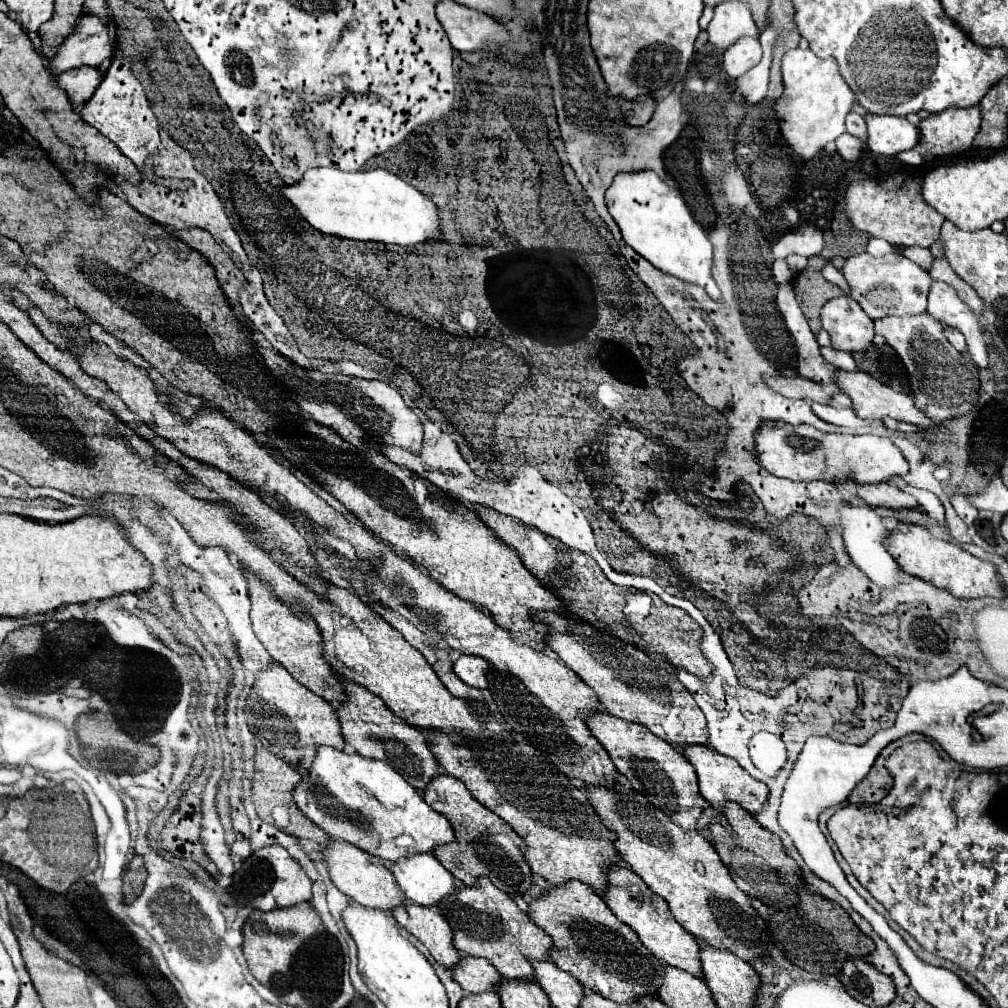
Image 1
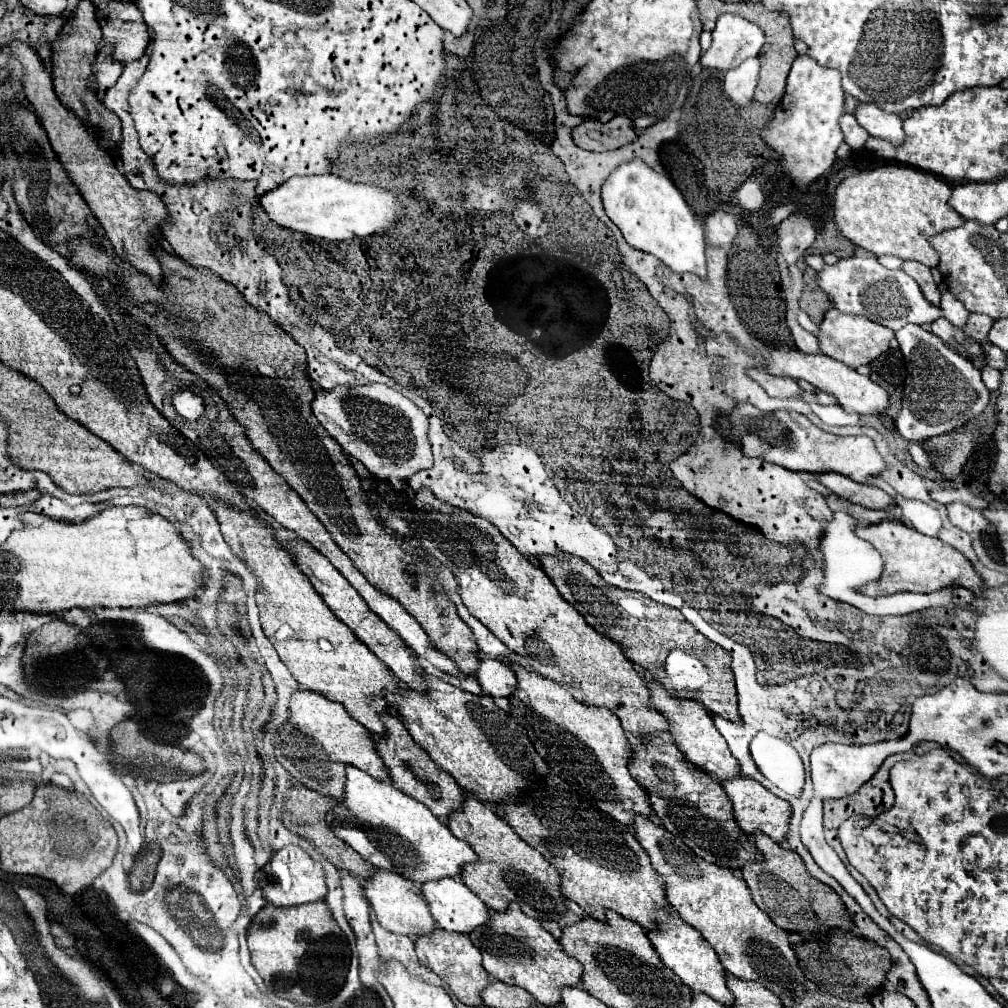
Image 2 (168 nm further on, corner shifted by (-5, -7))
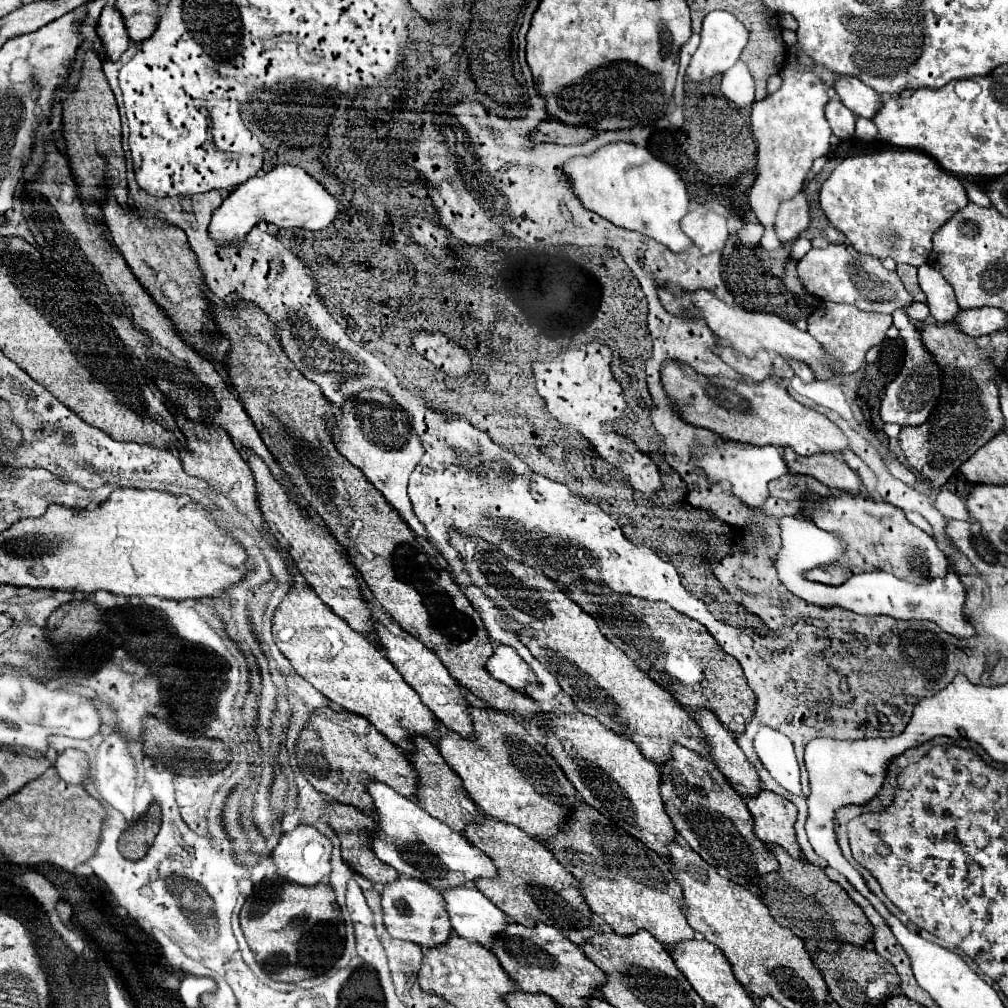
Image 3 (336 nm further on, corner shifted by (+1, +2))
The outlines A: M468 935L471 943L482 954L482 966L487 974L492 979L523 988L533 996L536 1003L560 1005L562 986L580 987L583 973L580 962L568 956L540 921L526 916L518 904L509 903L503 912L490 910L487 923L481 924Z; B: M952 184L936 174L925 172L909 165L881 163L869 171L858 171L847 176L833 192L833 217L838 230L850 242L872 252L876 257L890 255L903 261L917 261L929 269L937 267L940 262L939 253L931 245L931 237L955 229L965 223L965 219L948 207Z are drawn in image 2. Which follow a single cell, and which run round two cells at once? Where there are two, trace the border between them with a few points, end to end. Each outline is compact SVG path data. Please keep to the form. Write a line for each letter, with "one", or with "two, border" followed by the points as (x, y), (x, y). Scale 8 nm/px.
A: one
B: one

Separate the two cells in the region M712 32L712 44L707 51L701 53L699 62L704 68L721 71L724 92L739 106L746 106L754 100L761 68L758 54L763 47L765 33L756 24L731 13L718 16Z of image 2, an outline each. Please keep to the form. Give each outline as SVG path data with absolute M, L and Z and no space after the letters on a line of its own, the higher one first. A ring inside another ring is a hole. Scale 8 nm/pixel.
M723 13L718 16L712 32L712 44L707 51L701 53L699 62L704 68L721 71L722 74L736 68L743 61L758 56L765 40L765 33L756 24L731 13Z
M755 56L723 74L724 92L733 102L736 102L739 106L746 106L754 100L760 68L759 57Z

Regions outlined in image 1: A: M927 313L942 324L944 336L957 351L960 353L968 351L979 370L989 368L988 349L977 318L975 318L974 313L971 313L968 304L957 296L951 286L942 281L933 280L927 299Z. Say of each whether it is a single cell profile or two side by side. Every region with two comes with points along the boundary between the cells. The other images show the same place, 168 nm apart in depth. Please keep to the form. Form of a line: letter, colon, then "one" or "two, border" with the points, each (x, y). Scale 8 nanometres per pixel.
A: two, border (943, 326), (945, 324), (954, 326), (963, 336), (967, 350)

